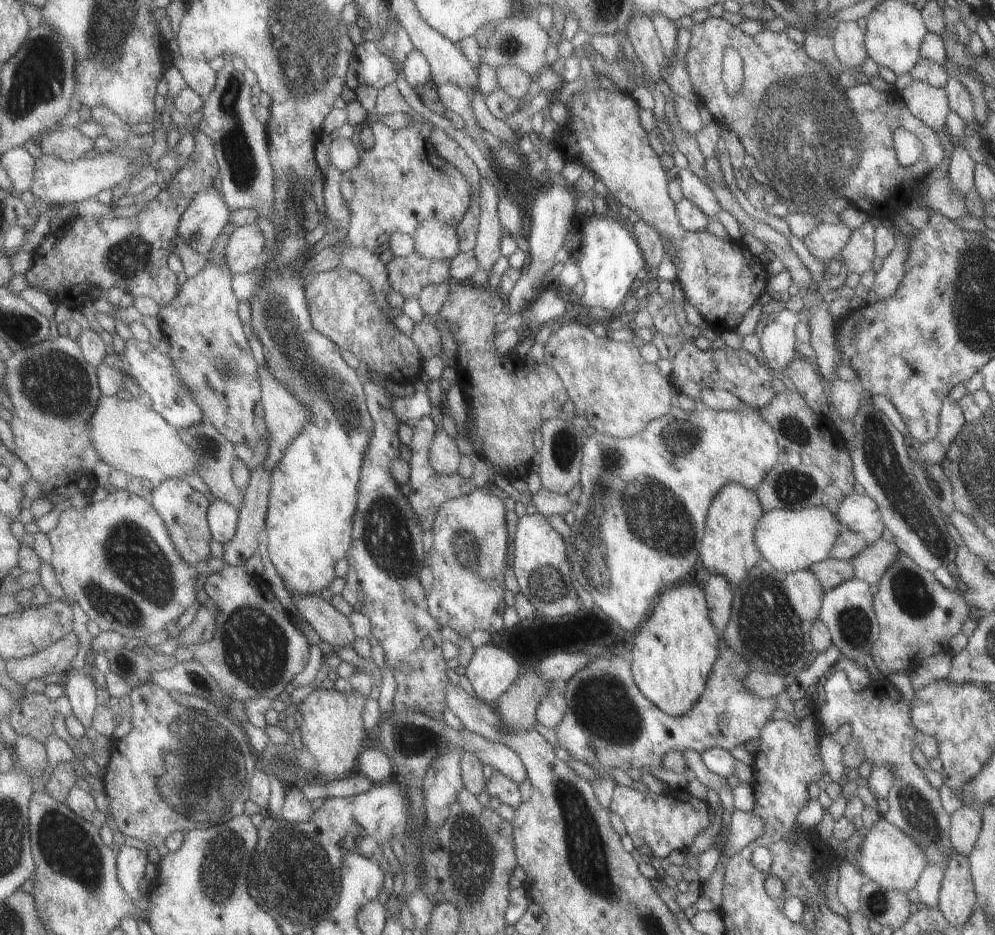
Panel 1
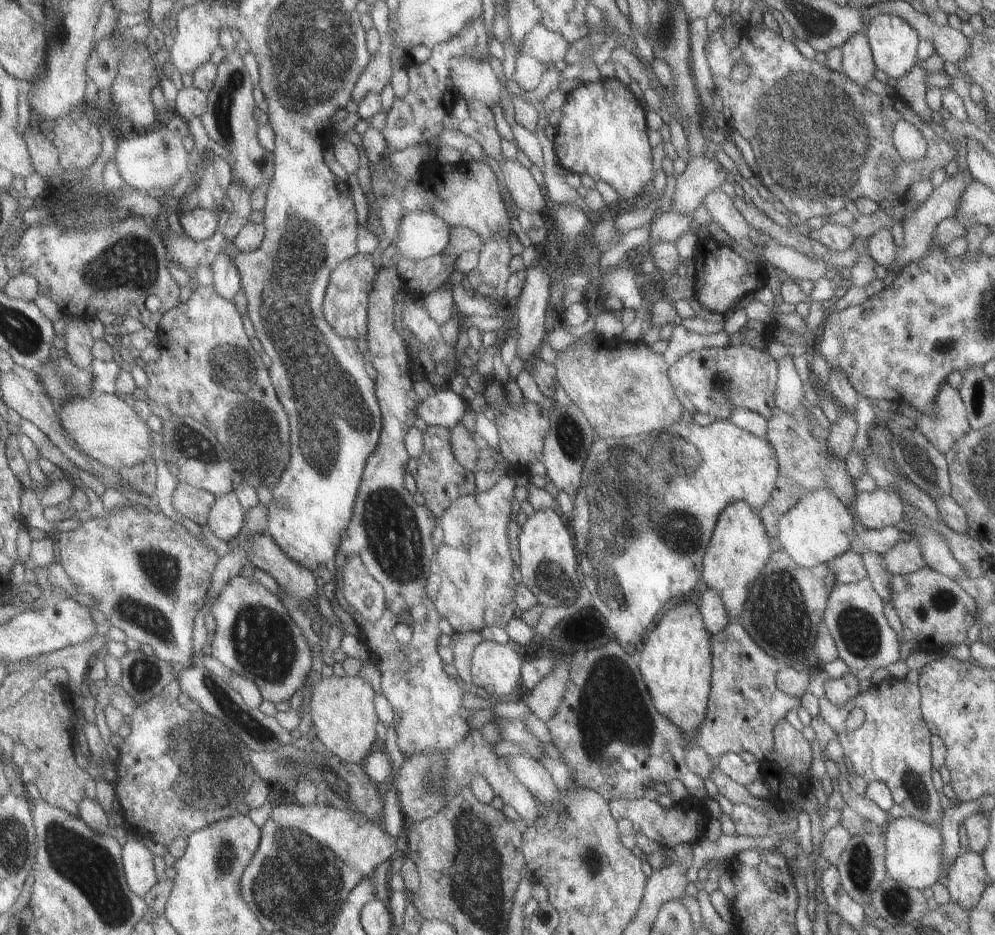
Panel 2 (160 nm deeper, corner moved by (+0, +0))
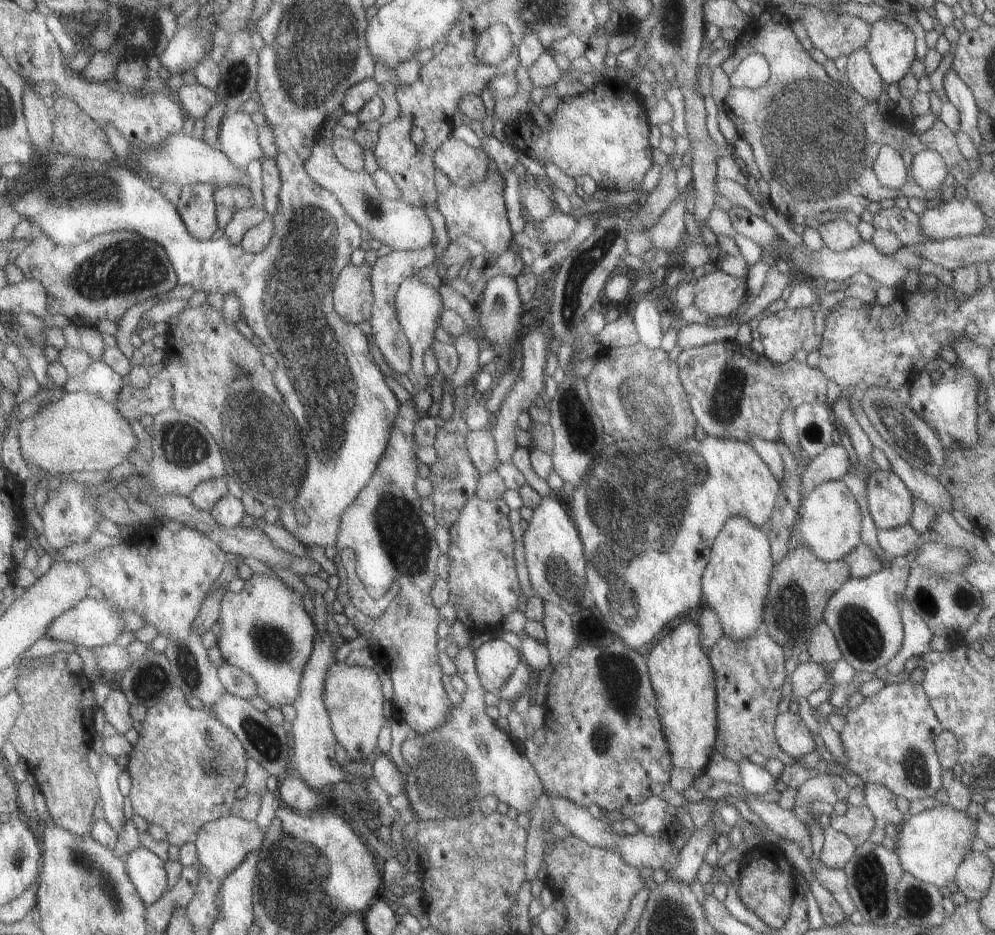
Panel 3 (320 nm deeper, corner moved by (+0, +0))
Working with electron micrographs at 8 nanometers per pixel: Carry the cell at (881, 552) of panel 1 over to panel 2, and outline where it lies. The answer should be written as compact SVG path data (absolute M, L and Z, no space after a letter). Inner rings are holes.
M911 538L908 541L898 540L889 550L880 555L886 571L892 575L904 575L917 569L927 567L920 553L919 543Z

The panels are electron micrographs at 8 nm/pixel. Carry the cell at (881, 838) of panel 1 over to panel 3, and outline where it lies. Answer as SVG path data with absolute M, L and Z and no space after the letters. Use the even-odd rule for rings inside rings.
M947 804L925 809L916 815L905 814L899 828L895 852L900 867L905 873L937 888L953 880L956 868L971 852L971 843L976 839L976 820Z

